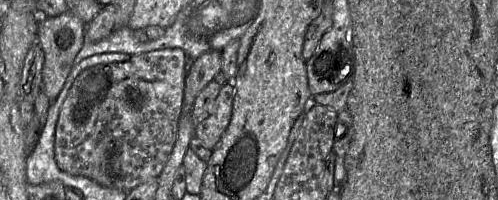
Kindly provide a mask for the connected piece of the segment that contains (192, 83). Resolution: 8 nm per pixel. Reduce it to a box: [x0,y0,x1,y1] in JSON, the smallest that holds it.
[183,51,221,111]

